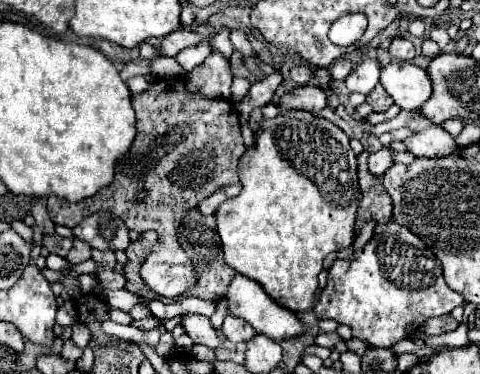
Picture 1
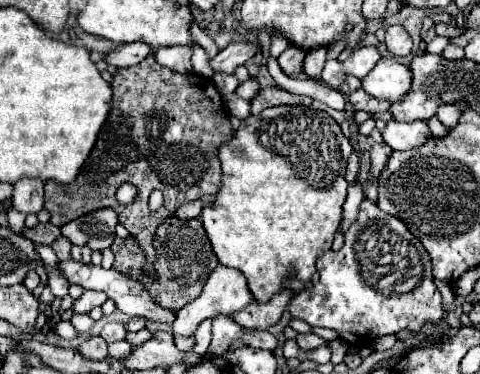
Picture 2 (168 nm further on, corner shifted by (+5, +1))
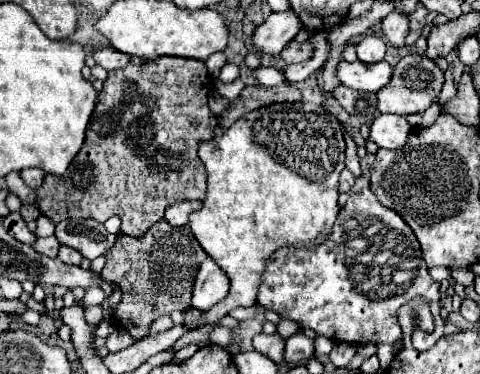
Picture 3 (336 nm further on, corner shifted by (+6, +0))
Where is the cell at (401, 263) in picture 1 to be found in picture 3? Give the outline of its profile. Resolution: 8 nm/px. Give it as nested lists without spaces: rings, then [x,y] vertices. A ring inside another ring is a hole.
[[[364,189],[358,195],[352,195],[348,203],[340,209],[332,235],[314,251],[282,247],[278,249],[262,275],[262,285],[258,291],[258,303],[266,309],[276,311],[278,315],[300,323],[302,327],[314,329],[318,335],[324,335],[332,341],[346,341],[352,345],[364,343],[394,343],[402,337],[402,327],[396,319],[396,311],[414,297],[424,297],[430,303],[434,317],[434,337],[442,337],[444,319],[440,315],[440,293],[438,283],[430,277],[428,267],[422,259],[420,243],[414,231],[404,223],[404,219],[392,209],[378,203],[376,195],[370,189]]]

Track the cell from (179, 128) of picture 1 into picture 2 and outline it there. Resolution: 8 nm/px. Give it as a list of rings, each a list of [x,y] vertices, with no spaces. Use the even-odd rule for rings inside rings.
[[[155,52],[149,54],[145,62],[119,68],[113,76],[111,88],[111,112],[105,126],[99,130],[89,158],[73,184],[59,184],[55,180],[45,182],[45,210],[51,214],[51,224],[63,226],[65,222],[99,208],[113,208],[119,222],[145,250],[145,272],[151,274],[151,262],[155,258],[153,234],[157,226],[173,216],[181,204],[205,194],[217,194],[221,186],[217,150],[233,138],[233,128],[225,114],[221,94],[211,78],[195,72],[173,72],[157,64]],[[125,182],[137,188],[137,196],[129,206],[119,204],[115,198],[117,188]],[[153,190],[161,190],[165,198],[163,206],[155,212],[151,212],[147,204]]]

